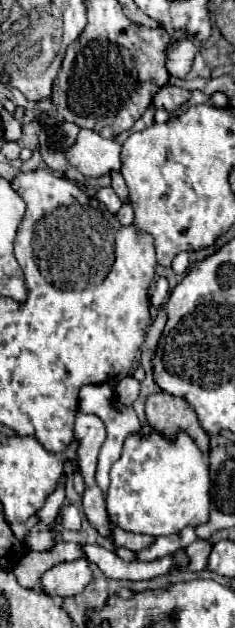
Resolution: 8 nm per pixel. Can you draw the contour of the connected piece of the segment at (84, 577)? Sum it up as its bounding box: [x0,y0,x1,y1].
[39,558,91,598]

